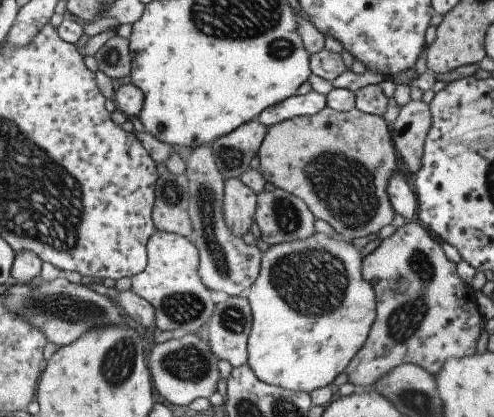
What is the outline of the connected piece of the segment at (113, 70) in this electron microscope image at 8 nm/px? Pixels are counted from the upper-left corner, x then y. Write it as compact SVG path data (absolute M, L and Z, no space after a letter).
M114 35L106 39L106 43L100 46L96 53L97 70L108 75L110 79L120 79L129 75L130 51L128 51L127 39Z

